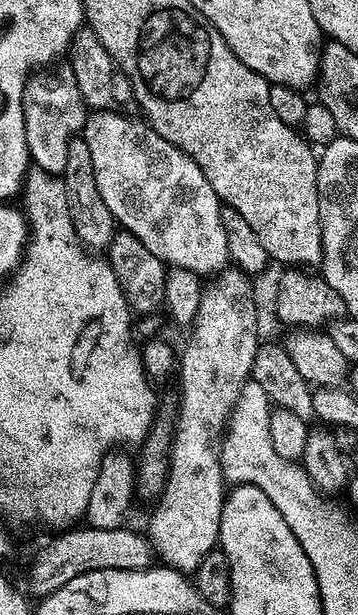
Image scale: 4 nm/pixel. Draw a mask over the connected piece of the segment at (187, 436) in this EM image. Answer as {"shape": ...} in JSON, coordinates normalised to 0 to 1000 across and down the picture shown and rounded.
{"shape":[[[637,434],[606,449],[595,459],[598,465],[578,465],[559,486],[559,506],[547,512],[542,527],[528,537],[531,556],[520,561],[520,569],[506,569],[503,592],[492,600],[492,620],[508,624],[508,641],[497,646],[497,672],[492,670],[492,683],[486,688],[486,719],[475,728],[475,771],[464,780],[464,797],[453,807],[441,810],[427,823],[430,836],[419,841],[419,862],[413,872],[419,885],[430,888],[433,898],[447,904],[455,920],[494,925],[500,932],[522,935],[539,933],[547,922],[559,922],[559,909],[570,909],[570,902],[581,902],[581,896],[592,896],[609,885],[615,870],[615,837],[620,836],[620,816],[626,813],[626,777],[620,774],[620,714],[631,701],[634,689],[642,683],[642,670],[654,667],[654,659],[665,654],[665,644],[676,639],[676,633],[687,628],[687,621],[701,618],[709,603],[709,585],[715,584],[715,571],[726,559],[721,550],[721,509],[709,504],[709,496],[696,489],[698,483],[698,457],[701,452],[679,444],[673,437]]]}

